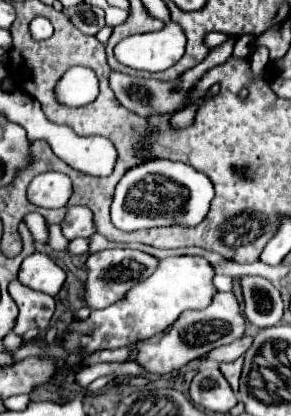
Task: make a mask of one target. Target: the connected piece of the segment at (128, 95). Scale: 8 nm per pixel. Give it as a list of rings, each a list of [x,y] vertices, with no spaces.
[[[230,37],[228,41],[220,43],[218,47],[210,49],[210,53],[206,55],[204,61],[200,61],[194,69],[188,69],[184,73],[184,77],[178,77],[174,81],[158,81],[158,79],[140,79],[140,77],[132,77],[132,75],[126,75],[126,73],[120,73],[120,71],[112,71],[110,73],[110,89],[114,91],[116,99],[130,111],[142,115],[142,117],[148,117],[148,115],[156,115],[156,113],[168,113],[168,111],[174,111],[178,109],[178,105],[184,103],[184,97],[188,97],[190,89],[194,87],[194,83],[208,71],[212,69],[214,65],[220,65],[224,63],[230,55],[232,55],[232,49],[234,49],[234,41],[236,37]]]

